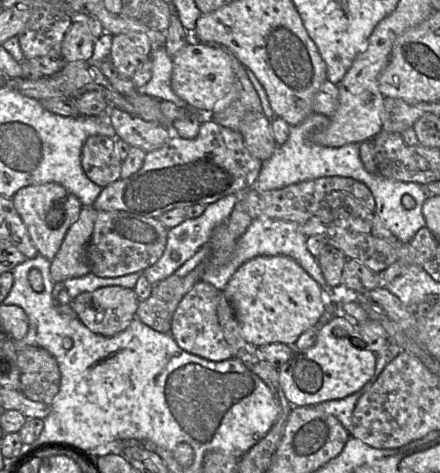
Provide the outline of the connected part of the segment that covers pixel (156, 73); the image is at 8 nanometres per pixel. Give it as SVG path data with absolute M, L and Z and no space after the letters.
M165 47L154 48L149 60L152 64L150 81L138 90L139 94L168 101L181 108L191 108L183 99L178 97L171 88L172 58Z

